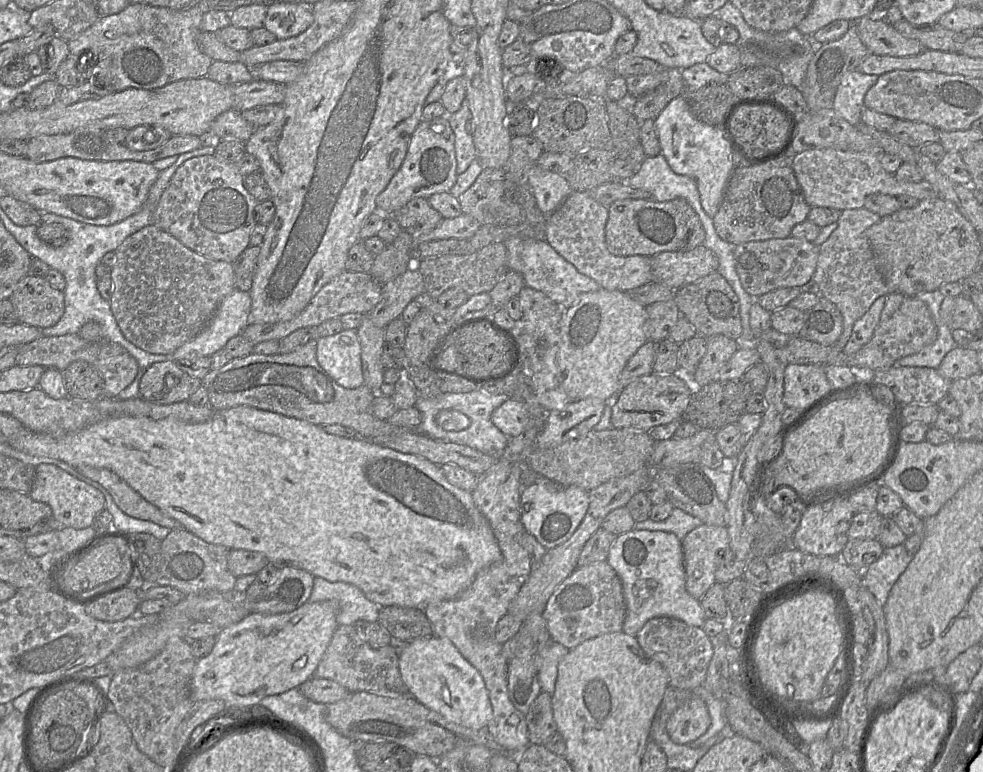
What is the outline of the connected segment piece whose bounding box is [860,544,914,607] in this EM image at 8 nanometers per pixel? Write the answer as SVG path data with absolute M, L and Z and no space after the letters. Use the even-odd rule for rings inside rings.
M903 544L883 549L881 556L871 563L862 574L866 587L883 607L899 576L905 571L914 554L909 554Z

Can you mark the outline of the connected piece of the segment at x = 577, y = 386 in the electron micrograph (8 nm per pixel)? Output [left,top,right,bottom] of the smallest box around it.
[557,287,648,402]

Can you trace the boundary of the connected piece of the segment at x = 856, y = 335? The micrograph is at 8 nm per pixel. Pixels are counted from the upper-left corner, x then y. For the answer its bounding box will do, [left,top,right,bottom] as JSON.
[843,295,886,355]

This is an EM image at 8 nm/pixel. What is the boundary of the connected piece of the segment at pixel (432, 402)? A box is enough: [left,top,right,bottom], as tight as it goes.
[415,391,510,457]

